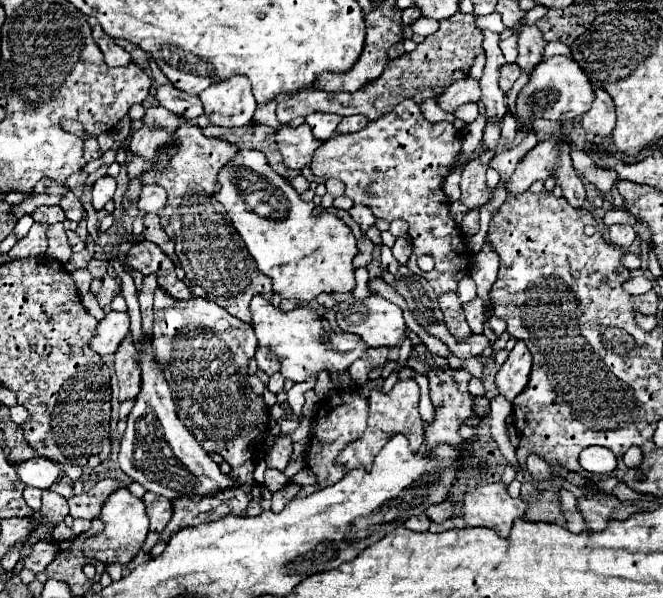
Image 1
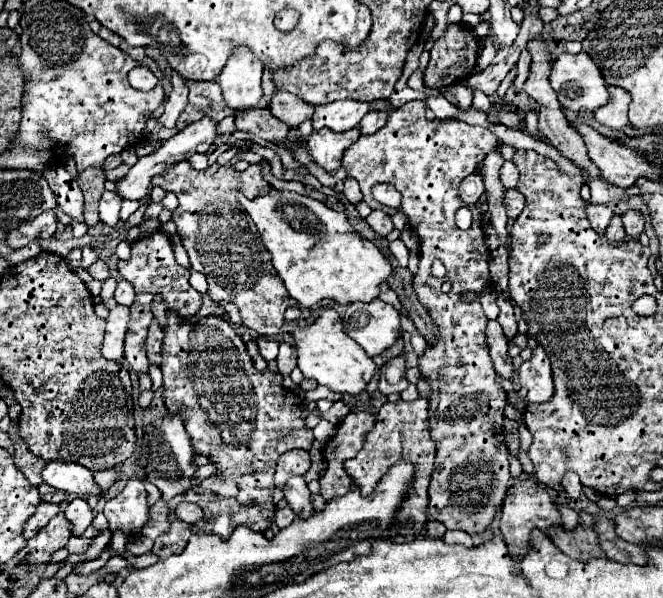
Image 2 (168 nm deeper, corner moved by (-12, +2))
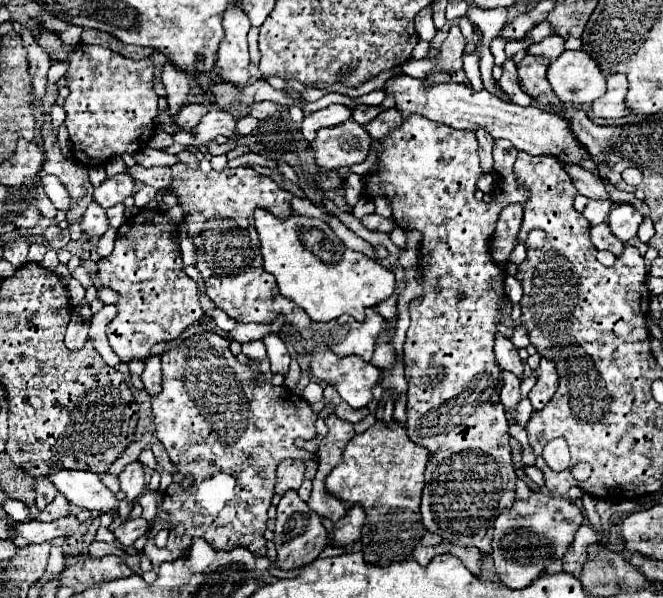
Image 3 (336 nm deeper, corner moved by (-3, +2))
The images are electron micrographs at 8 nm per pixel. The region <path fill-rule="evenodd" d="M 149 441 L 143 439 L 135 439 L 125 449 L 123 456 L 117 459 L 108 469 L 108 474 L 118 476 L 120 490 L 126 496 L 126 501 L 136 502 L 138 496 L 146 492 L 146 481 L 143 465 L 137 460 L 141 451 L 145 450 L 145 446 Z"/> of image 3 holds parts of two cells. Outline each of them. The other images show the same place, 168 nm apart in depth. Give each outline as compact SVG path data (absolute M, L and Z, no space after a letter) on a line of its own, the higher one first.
M135 439L134 442L131 442L127 449L125 449L123 456L121 458L117 459L111 467L108 469L108 474L113 474L113 476L118 476L118 472L123 471L123 468L125 468L125 465L128 465L128 463L132 463L132 460L137 460L139 457L139 454L141 454L141 451L145 450L145 446L147 443L150 443L149 441L143 441L143 439Z
M132 460L132 463L125 465L123 471L118 472L118 481L126 501L136 502L138 496L146 492L145 473L143 465L138 460Z

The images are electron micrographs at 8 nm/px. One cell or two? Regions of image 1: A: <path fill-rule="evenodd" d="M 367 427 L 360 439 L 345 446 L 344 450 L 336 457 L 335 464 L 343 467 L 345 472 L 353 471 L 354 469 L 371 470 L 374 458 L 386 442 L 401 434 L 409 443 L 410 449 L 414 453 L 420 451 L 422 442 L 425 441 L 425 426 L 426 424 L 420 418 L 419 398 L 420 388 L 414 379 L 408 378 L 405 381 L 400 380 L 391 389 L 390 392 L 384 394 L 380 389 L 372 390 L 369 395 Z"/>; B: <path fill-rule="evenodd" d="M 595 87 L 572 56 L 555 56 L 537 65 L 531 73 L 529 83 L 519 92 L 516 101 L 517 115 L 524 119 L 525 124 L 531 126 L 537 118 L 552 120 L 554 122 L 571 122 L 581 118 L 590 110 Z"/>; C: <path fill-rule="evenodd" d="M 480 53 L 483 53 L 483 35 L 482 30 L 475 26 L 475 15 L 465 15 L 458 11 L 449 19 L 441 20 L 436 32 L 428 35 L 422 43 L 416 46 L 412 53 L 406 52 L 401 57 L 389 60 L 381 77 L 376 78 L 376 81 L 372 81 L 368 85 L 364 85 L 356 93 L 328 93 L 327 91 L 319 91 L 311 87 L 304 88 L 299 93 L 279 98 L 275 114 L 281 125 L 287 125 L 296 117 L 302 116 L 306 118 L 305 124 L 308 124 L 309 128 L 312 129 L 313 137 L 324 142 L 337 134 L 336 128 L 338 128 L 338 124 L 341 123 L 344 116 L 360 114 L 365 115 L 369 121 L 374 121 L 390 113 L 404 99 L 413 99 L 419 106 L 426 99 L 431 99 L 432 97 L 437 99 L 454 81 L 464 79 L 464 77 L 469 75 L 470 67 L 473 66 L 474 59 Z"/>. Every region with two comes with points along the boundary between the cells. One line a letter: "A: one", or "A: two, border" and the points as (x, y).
A: one
B: one
C: two, border (305, 117), (311, 112), (322, 111), (338, 114), (342, 118)

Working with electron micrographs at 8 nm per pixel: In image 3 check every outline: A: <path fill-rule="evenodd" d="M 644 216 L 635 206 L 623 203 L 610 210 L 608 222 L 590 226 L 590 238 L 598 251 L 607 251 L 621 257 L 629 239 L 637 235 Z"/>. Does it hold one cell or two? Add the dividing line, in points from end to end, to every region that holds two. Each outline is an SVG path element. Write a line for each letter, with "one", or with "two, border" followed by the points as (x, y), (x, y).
A: two, border (608, 222), (609, 230), (625, 244)

